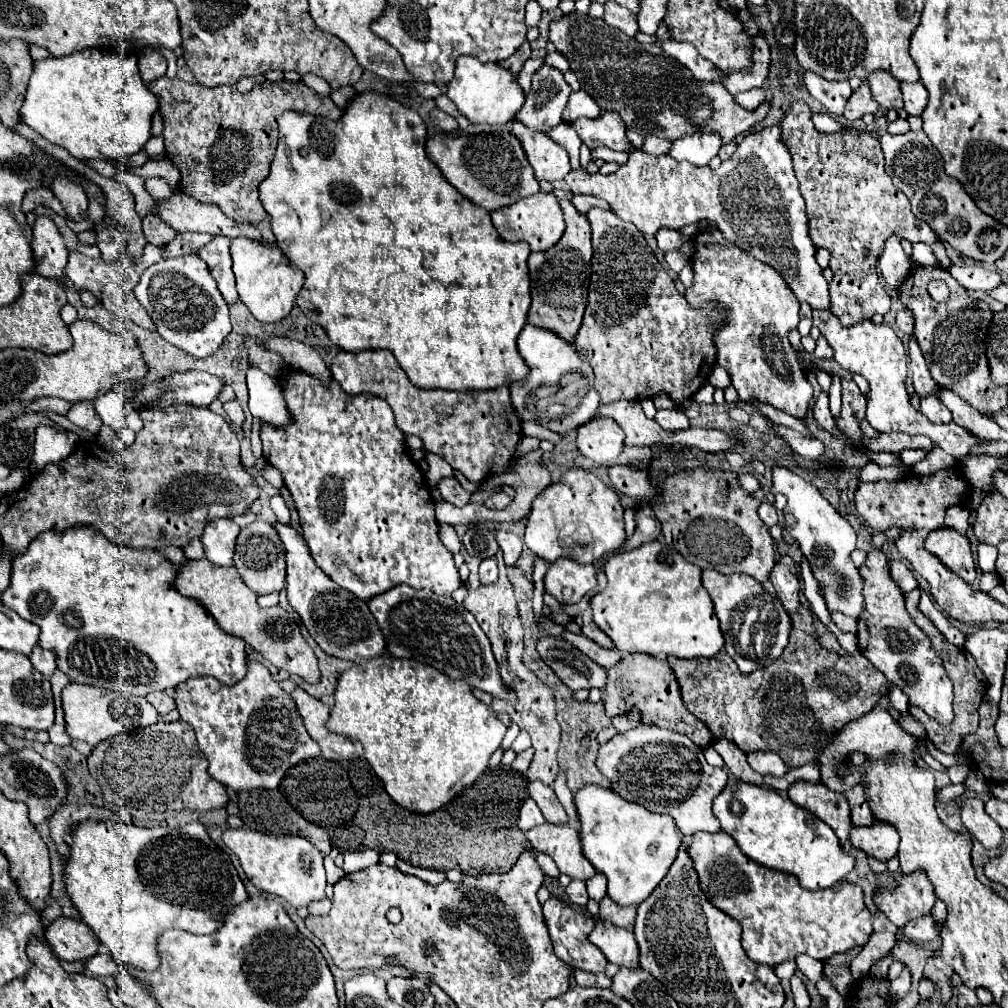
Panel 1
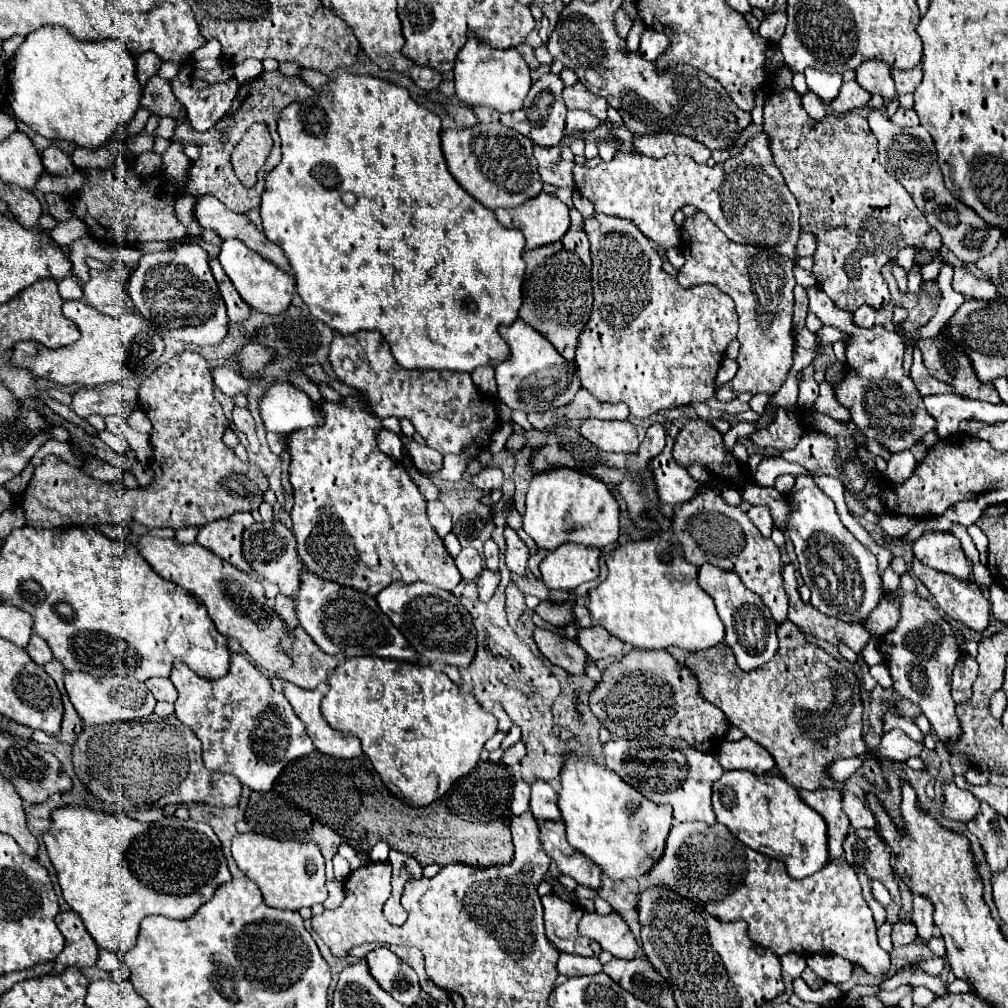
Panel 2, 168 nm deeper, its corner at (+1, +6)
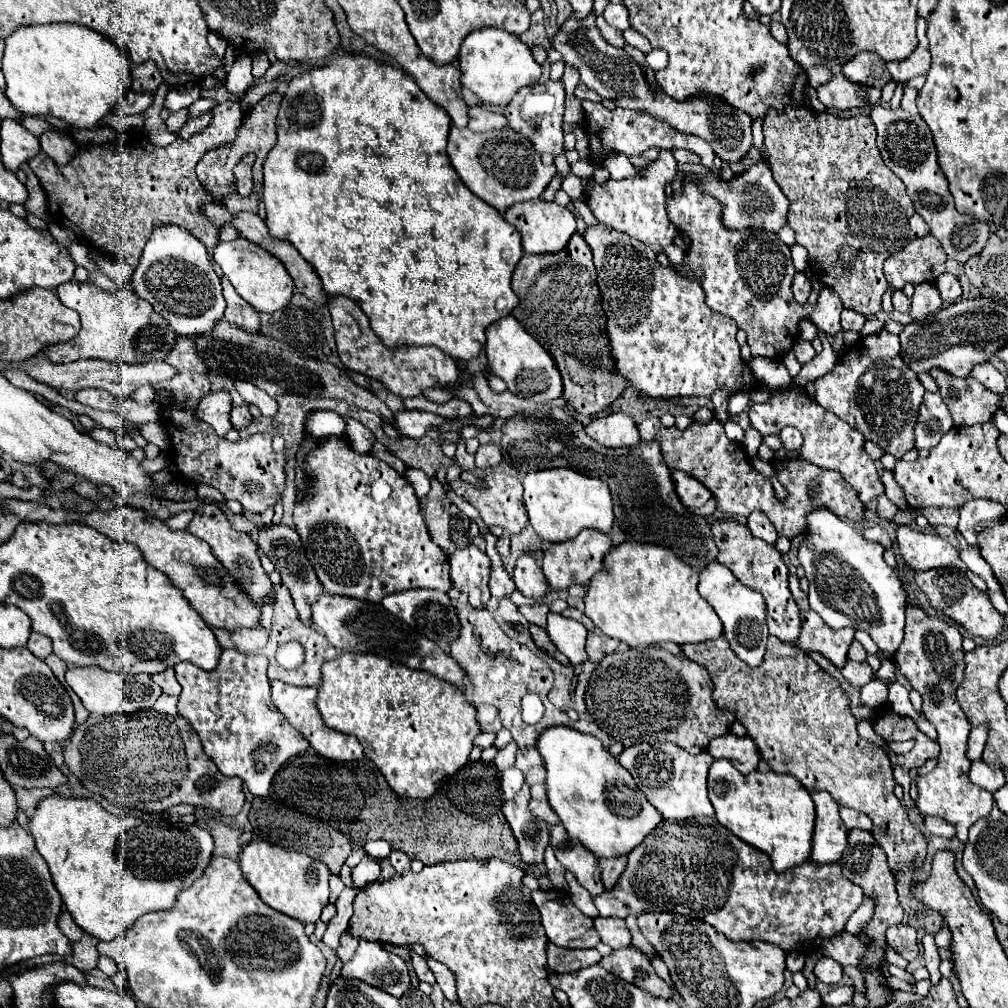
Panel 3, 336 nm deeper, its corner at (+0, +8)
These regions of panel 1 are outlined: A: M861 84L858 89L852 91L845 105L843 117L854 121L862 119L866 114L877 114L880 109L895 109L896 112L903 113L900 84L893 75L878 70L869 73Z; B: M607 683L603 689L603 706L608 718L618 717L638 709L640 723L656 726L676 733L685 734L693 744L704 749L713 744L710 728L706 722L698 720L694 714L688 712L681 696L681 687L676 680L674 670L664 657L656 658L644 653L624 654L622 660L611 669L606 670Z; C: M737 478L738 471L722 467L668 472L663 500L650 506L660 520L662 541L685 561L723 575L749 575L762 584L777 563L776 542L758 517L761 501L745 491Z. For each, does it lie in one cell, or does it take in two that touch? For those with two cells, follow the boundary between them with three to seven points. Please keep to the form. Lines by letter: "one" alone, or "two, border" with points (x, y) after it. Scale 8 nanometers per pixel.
A: two, border (865, 80), (871, 95), (880, 108)
B: one
C: one

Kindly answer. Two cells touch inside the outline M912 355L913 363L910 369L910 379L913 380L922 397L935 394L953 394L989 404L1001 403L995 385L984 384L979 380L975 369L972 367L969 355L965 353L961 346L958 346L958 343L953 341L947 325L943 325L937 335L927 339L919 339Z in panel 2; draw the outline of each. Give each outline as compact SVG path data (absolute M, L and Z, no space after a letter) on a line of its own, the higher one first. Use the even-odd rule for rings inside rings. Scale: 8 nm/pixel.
M943 325L937 335L931 338L919 339L916 343L916 347L919 347L924 365L927 368L928 374L935 377L935 379L947 383L948 386L952 386L956 389L957 394L964 398L980 400L989 404L1001 403L1000 395L995 389L995 385L982 383L975 373L975 369L972 367L969 355L965 353L958 343L954 342L948 332L948 326Z
M915 346L912 355L913 363L910 369L910 379L913 380L922 397L935 394L959 395L954 387L948 386L947 383L944 384L928 374L919 347Z

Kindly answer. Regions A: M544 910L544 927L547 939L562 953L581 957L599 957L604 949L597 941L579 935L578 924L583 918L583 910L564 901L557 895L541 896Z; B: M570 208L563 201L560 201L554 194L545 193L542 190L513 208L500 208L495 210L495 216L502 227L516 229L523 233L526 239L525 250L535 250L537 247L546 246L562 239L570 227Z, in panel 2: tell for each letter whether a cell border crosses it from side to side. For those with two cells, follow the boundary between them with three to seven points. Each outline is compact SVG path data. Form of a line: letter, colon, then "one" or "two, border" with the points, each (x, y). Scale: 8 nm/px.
A: one
B: one

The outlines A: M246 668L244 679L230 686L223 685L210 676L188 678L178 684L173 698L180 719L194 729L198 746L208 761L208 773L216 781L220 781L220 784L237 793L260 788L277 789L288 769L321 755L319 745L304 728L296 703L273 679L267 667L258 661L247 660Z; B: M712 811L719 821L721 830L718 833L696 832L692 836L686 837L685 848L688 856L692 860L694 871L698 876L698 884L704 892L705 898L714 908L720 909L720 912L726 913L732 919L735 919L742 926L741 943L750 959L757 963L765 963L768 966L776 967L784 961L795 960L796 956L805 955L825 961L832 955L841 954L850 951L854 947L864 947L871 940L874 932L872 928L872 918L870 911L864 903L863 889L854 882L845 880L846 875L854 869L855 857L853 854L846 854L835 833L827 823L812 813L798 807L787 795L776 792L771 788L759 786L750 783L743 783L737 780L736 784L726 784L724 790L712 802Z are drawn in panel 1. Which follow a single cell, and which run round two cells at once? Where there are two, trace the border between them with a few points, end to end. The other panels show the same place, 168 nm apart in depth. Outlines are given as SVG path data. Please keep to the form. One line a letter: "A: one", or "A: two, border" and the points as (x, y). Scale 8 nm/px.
A: one
B: two, border (721, 830), (753, 860), (789, 872), (804, 888), (826, 888), (839, 880), (844, 880)

